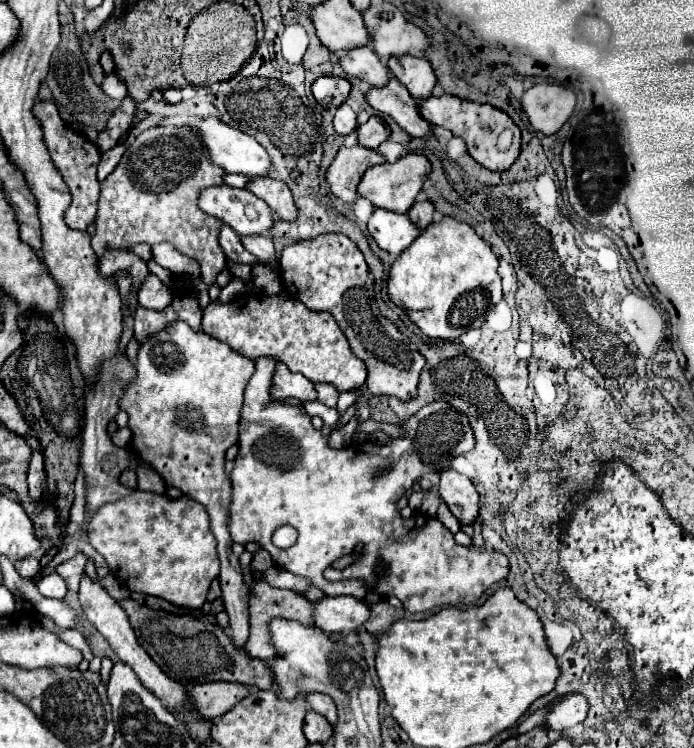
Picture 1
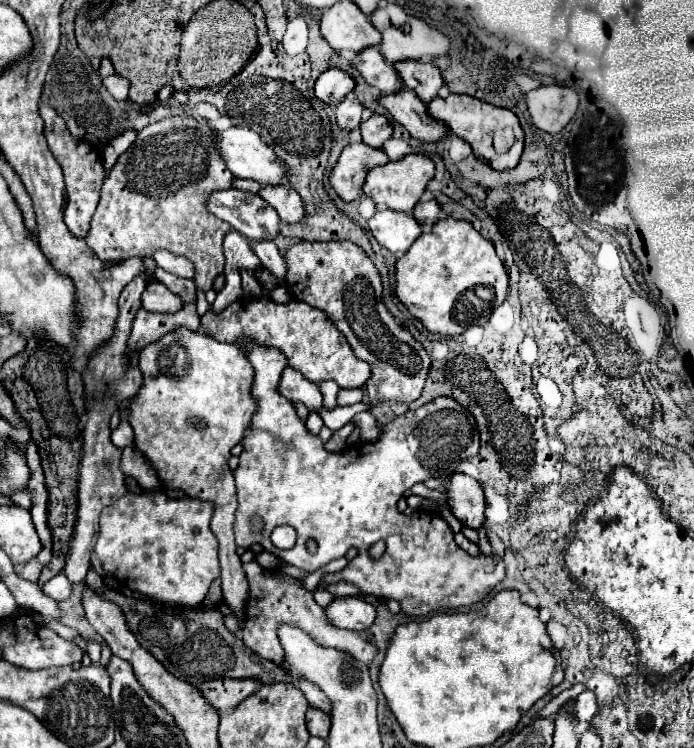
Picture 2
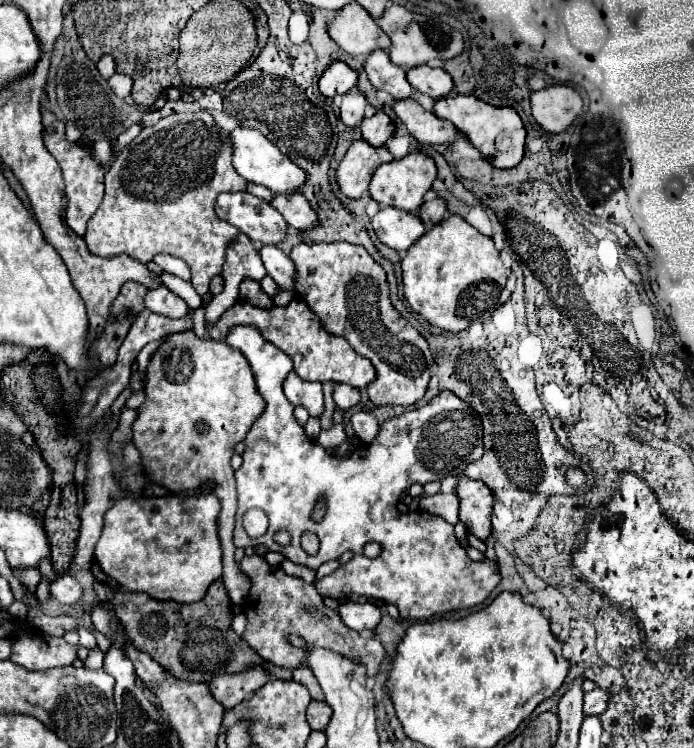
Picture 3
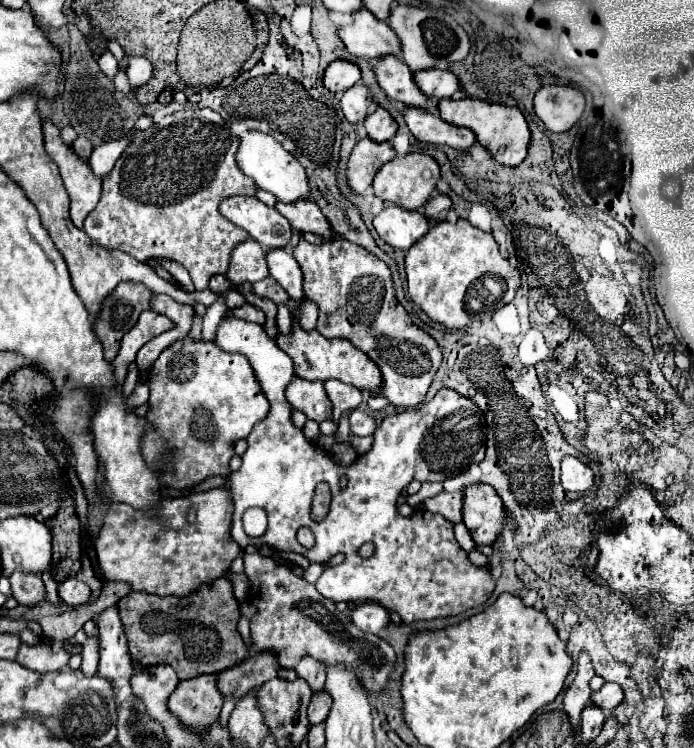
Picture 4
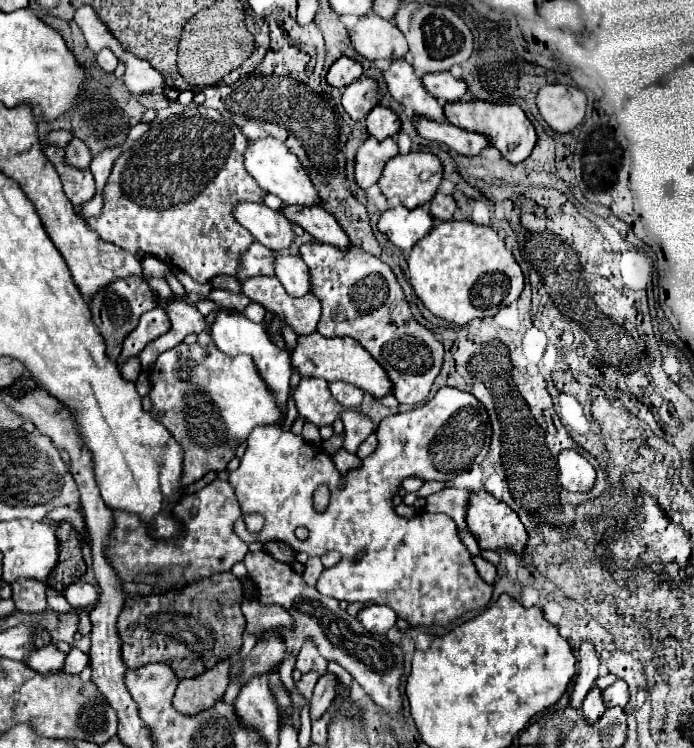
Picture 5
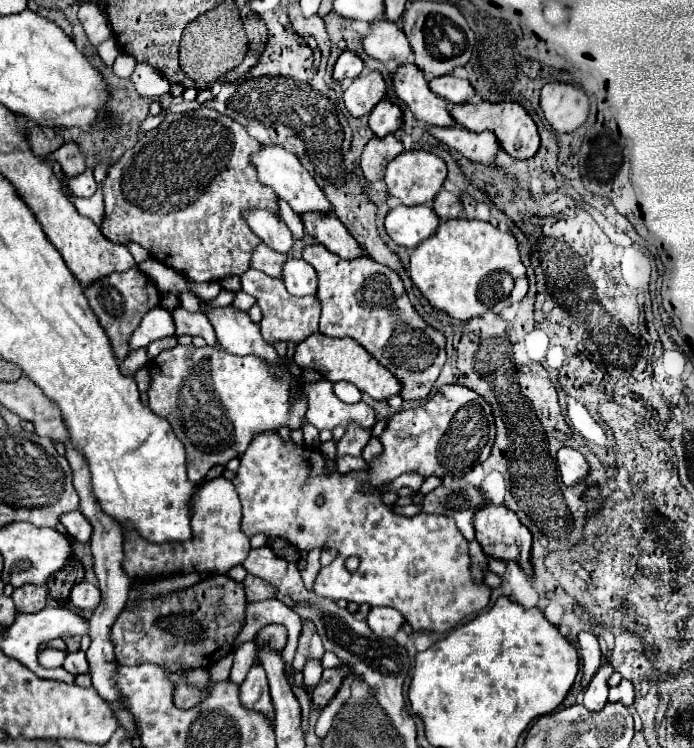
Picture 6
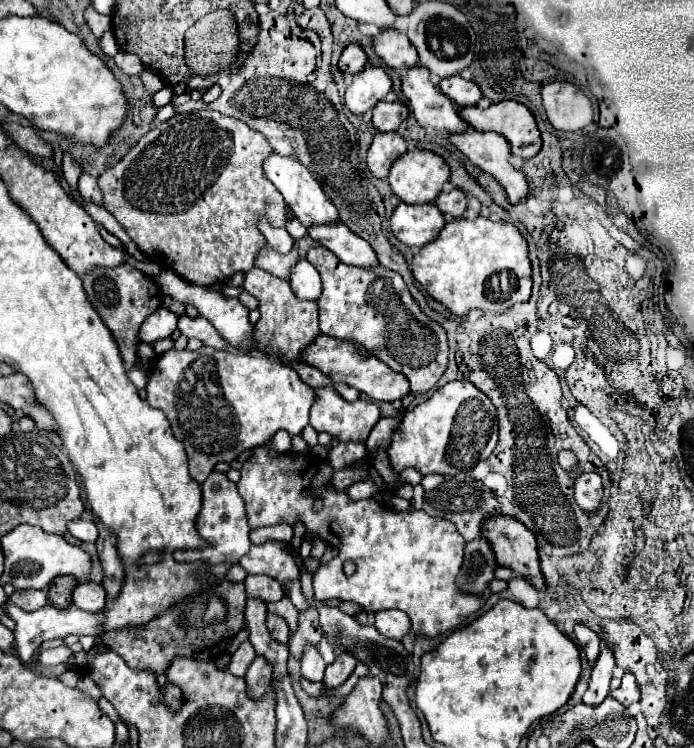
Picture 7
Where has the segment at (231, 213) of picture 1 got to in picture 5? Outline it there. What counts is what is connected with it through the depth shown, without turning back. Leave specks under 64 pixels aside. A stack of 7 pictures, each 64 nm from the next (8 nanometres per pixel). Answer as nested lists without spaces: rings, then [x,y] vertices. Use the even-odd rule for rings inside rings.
[[[240,202],[232,208],[232,216],[240,220],[240,224],[254,236],[254,240],[274,252],[288,250],[294,240],[290,220],[264,204]]]

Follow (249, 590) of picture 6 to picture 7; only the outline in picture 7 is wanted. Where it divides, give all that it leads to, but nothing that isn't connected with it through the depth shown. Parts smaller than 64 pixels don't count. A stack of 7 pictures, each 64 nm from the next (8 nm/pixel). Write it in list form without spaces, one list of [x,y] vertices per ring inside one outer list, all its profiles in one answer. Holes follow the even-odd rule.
[[[248,576],[244,580],[244,586],[246,586],[248,598],[256,598],[256,600],[264,600],[264,602],[282,600],[280,584],[276,584],[276,580],[268,578],[268,576]]]

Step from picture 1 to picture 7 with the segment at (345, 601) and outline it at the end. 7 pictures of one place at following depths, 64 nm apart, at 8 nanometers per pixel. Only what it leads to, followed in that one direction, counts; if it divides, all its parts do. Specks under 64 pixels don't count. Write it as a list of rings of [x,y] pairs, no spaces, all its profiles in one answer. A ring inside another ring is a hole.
[[[380,610],[374,614],[374,628],[382,636],[400,640],[410,630],[410,622],[408,616],[400,610]]]

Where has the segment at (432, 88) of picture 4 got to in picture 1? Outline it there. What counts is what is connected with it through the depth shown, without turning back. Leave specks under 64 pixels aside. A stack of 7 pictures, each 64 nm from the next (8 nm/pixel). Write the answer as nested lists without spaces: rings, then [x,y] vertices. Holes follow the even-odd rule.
[[[390,56],[388,58],[390,72],[400,80],[402,86],[408,88],[414,100],[422,100],[432,96],[432,88],[436,84],[434,70],[428,60],[418,56]]]

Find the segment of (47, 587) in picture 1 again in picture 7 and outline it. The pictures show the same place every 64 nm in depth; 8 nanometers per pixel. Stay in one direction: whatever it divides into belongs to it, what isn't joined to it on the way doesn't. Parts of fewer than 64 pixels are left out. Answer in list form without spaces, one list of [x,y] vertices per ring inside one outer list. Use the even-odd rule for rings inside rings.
[[[84,582],[78,584],[76,590],[72,592],[72,602],[86,612],[100,612],[106,604],[106,592],[100,584],[94,582]]]

